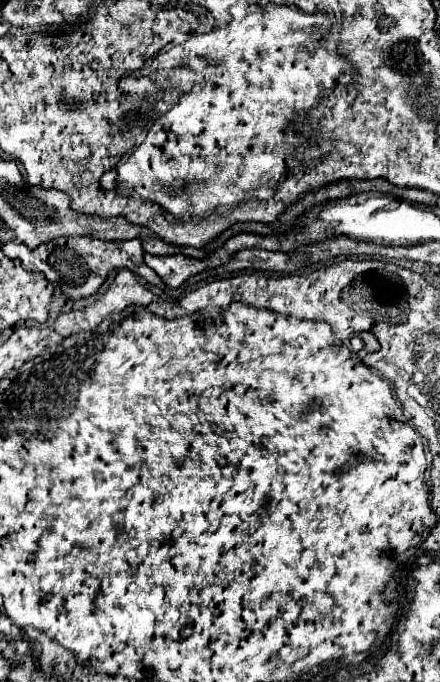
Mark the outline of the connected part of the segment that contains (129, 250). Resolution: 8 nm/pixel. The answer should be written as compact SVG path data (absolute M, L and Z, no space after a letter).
M58 238L52 240L50 244L42 244L36 250L30 250L22 244L6 244L6 250L12 248L12 256L10 258L20 258L22 266L30 272L42 272L50 282L56 282L66 298L78 300L78 298L86 298L92 296L100 284L106 280L106 276L116 268L128 268L134 274L142 276L148 284L154 284L162 290L166 290L164 282L158 278L158 274L154 274L146 262L144 262L144 250L142 250L142 242L138 238L134 240L98 240L98 238Z

